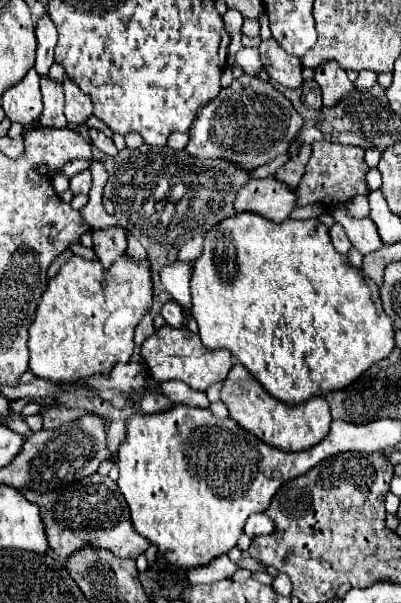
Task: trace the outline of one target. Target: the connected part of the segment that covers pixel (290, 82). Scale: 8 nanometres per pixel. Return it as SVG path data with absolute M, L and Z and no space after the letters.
M272 38L262 40L260 56L264 62L264 70L276 82L280 82L286 88L298 88L302 84L300 60L296 56L290 56L288 52L284 52L278 42L274 42Z

